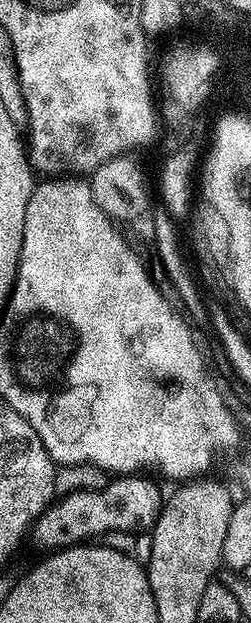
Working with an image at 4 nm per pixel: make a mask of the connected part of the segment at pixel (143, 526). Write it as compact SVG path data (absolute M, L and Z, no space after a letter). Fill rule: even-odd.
M115 477L108 487L100 491L75 491L72 495L56 498L50 507L41 512L33 524L33 531L39 534L39 543L47 549L78 547L86 544L90 535L102 537L110 531L146 532L155 526L157 517L165 502L159 496L159 487L143 477Z

